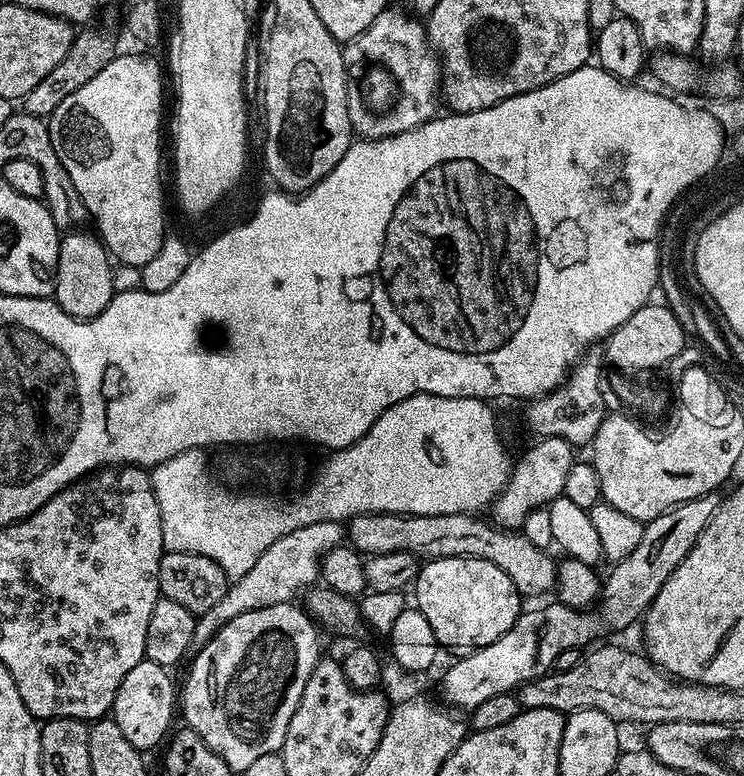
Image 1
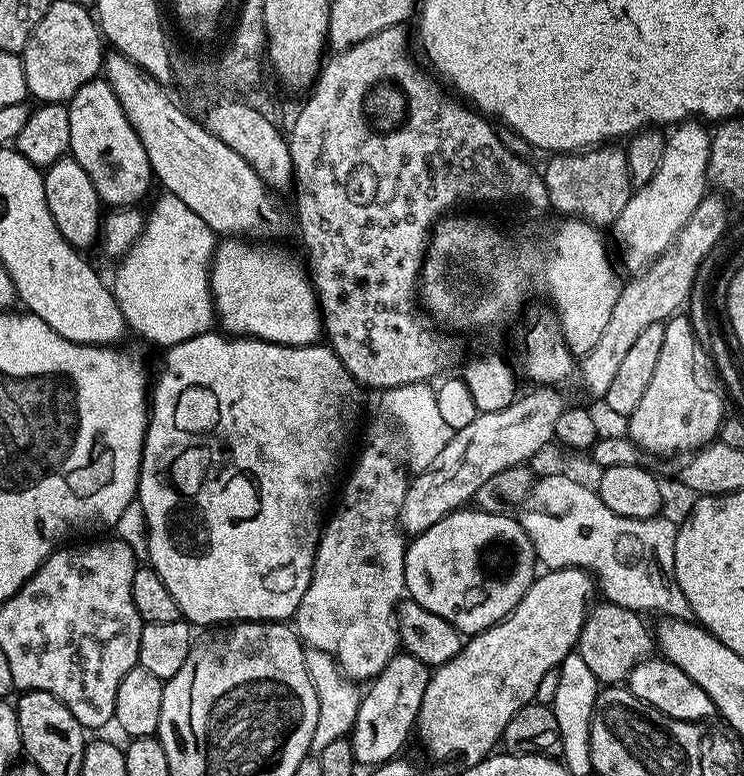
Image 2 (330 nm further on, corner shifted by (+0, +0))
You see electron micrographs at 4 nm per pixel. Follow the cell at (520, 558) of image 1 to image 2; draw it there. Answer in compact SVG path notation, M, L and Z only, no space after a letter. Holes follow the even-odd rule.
M596 602L589 607L588 616L580 631L578 655L582 662L586 662L586 666L590 666L590 670L594 670L601 685L616 686L627 681L634 666L653 655L654 636L650 628L644 625L644 620L641 613L631 612L617 604Z

